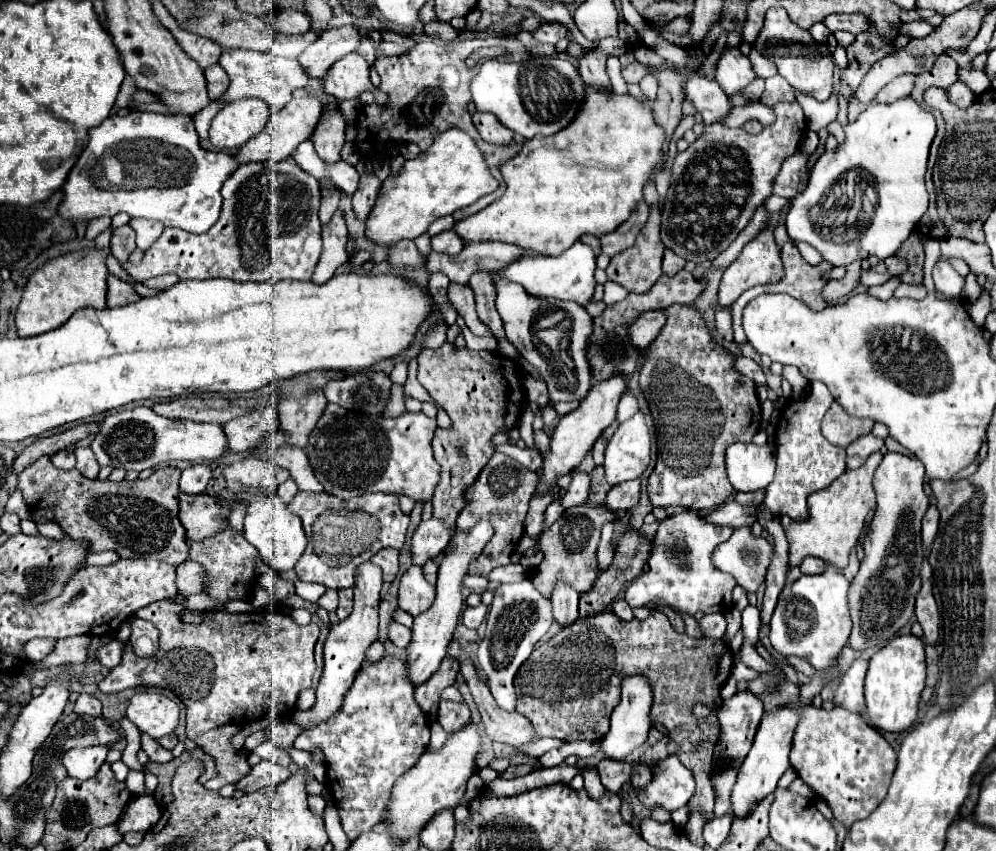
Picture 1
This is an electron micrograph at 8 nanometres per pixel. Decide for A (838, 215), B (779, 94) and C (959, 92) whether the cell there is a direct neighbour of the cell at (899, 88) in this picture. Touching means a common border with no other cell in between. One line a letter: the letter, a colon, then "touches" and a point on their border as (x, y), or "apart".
A: touches (890, 102)
B: apart
C: apart

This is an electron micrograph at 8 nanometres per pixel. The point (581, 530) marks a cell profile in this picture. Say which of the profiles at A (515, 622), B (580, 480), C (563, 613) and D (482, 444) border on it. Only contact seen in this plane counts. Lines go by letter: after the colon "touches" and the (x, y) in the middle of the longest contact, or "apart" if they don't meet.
A: touches (537, 589)
B: touches (576, 506)
C: touches (564, 583)
D: apart

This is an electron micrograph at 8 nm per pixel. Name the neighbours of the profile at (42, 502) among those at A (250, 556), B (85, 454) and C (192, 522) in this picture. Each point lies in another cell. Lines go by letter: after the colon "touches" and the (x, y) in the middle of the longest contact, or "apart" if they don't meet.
A: touches (188, 550)
B: touches (83, 475)
C: touches (180, 520)

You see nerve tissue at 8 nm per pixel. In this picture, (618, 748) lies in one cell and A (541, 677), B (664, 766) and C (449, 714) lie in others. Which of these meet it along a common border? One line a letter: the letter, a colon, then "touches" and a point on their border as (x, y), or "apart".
A: touches (620, 700)
B: apart
C: apart

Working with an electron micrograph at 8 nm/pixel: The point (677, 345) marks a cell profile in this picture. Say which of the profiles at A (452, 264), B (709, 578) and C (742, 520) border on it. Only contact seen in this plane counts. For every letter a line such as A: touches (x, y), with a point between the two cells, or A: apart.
A: apart
B: touches (693, 509)
C: touches (712, 509)

